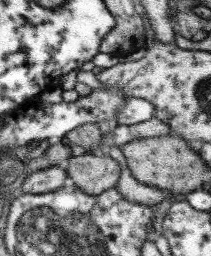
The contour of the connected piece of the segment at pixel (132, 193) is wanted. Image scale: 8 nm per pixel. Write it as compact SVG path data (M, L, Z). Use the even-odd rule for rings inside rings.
M113 146L107 148L106 154L119 165L119 178L115 187L125 200L152 208L153 205L161 202L164 196L171 195L167 191L137 182L133 178L119 147Z

